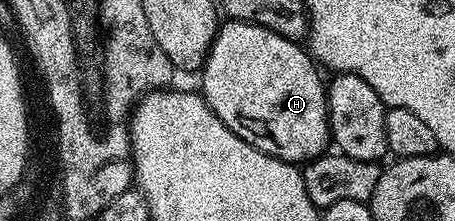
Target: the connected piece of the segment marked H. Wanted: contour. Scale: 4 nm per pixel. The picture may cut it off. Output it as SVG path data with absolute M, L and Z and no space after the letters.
M229 20L213 37L213 46L199 71L199 90L211 112L215 112L215 116L219 116L219 120L223 120L223 124L235 132L235 136L247 140L247 144L267 156L304 164L313 158L320 158L331 146L327 82L321 79L320 73L322 71L308 49L294 39L284 38L279 36L279 32L271 32L250 22Z

